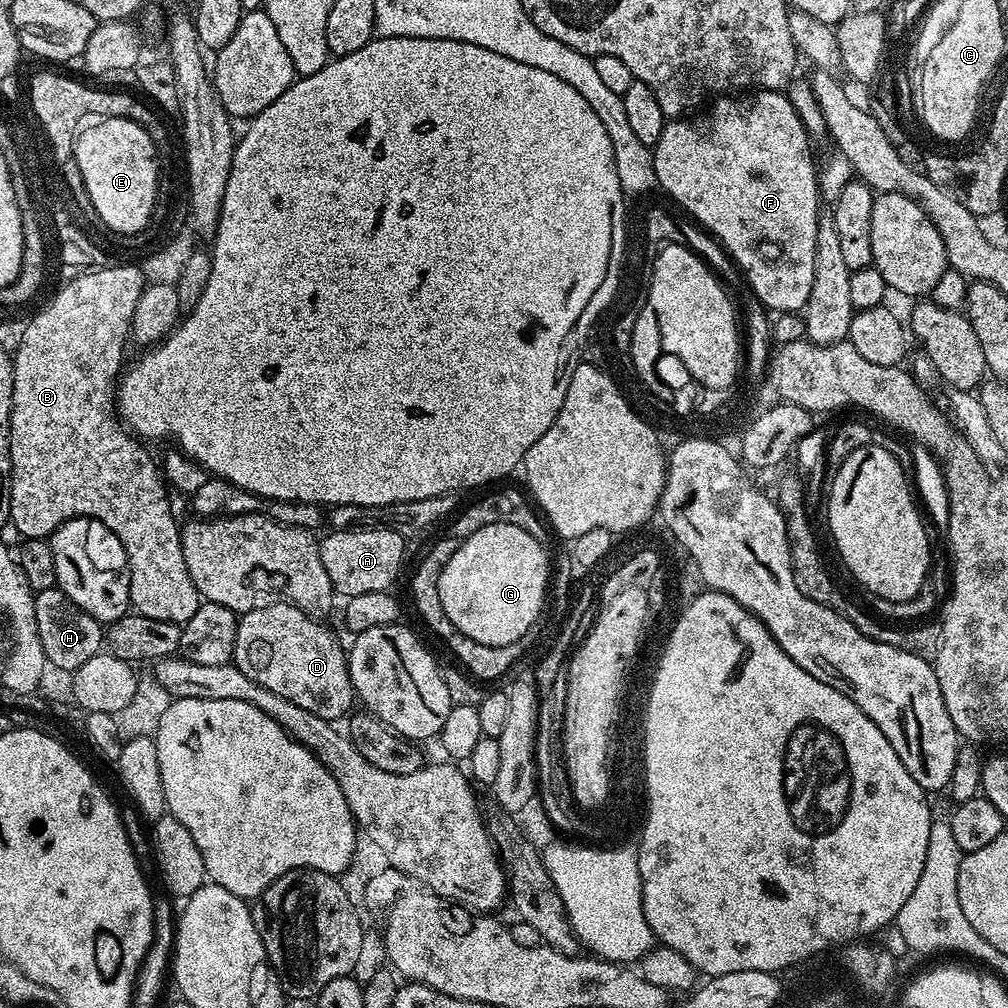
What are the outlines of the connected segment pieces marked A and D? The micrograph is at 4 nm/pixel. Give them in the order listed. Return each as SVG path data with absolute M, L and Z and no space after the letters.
M383 526L375 528L346 528L329 531L325 540L319 541L322 554L322 566L326 566L326 574L330 574L330 582L341 597L354 594L370 594L374 590L389 591L404 564L404 547L406 541L394 530Z
M287 602L268 604L265 608L249 607L236 622L236 654L234 662L246 678L254 678L266 690L318 714L318 718L340 722L353 711L354 693L348 673L345 649L332 637L321 621L306 612L297 611L296 632L292 629L294 609Z

